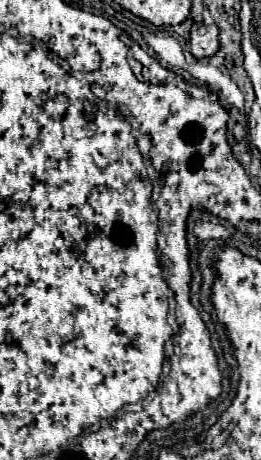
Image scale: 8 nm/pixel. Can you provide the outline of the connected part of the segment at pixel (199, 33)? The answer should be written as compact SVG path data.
M196 22L190 30L190 52L194 58L210 58L218 52L218 26Z

